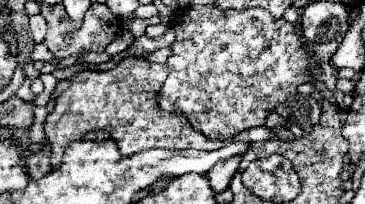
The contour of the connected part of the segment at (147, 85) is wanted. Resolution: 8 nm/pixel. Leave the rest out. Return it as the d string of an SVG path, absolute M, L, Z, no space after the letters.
M124 58L124 60L120 60L120 62L118 62L118 66L116 66L114 70L110 70L110 72L82 70L82 72L74 74L74 76L72 76L72 82L70 82L70 88L68 88L66 92L62 92L62 98L58 96L54 110L52 110L52 112L48 114L48 118L46 118L46 138L48 138L48 142L52 144L52 158L54 158L56 162L60 162L60 158L62 158L62 154L64 154L66 146L68 146L70 142L74 142L74 140L80 140L80 138L82 138L84 134L88 134L90 130L106 130L106 132L110 132L110 136L112 136L112 140L118 144L118 148L120 148L120 154L122 154L122 156L132 156L132 154L136 154L136 152L144 152L144 150L150 150L150 148L170 148L170 150L198 148L198 150L214 150L214 148L220 148L222 144L228 144L230 140L226 140L226 142L210 142L210 140L208 140L208 138L204 138L200 132L192 130L192 126L188 124L188 120L186 120L186 116L184 116L182 112L178 112L178 114L176 114L176 112L164 112L164 110L160 110L160 108L158 108L158 104L156 104L154 96L156 96L156 92L162 88L162 82L166 80L166 76L168 76L168 68L166 68L166 66L162 66L162 64L152 64L152 62L148 62L146 58Z

